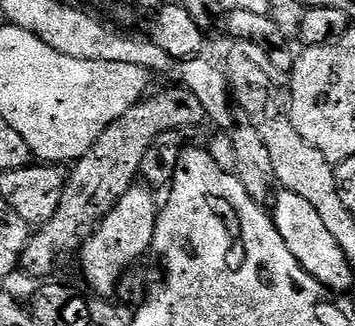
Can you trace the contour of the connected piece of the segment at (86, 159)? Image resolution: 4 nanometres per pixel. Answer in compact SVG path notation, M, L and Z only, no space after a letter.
M183 85L159 91L152 99L144 97L134 103L124 115L103 130L101 137L97 137L95 144L80 159L74 160L57 213L53 213L51 220L36 230L39 231L36 235L34 232L28 238L21 271L42 280L47 277L42 275L49 274L66 251L78 252L103 216L110 213L129 188L136 186L141 157L145 157L149 145L153 145L161 133L179 131L182 123L187 127L199 127L206 119L206 111L197 97Z

